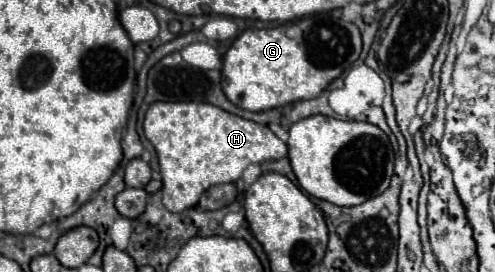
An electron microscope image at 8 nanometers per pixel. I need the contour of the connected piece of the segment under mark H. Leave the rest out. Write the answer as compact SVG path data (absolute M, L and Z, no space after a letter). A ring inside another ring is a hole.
M156 101L144 117L144 135L154 145L162 171L162 201L172 213L196 207L200 195L216 183L234 183L252 163L282 159L288 153L266 125L232 115L210 103Z

